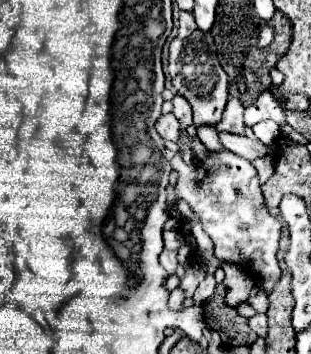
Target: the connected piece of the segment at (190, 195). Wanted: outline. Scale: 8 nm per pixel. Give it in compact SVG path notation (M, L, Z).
M220 150L210 154L206 160L184 164L176 153L170 165L178 172L176 196L184 198L194 212L198 212L204 232L214 242L214 254L220 262L232 262L246 266L252 276L256 276L266 292L272 292L276 280L280 278L280 266L276 260L280 228L282 224L272 218L264 206L264 196L258 182L258 172L252 162L232 154L230 150Z

